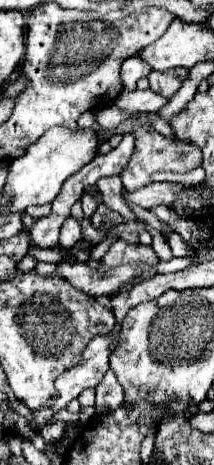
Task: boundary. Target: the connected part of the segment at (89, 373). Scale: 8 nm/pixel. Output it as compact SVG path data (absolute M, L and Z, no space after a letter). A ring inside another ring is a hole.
M114 330L108 334L96 334L86 346L82 360L74 368L58 376L56 394L54 394L54 400L50 400L52 402L50 408L42 408L42 412L34 412L30 426L36 430L38 426L48 424L50 416L62 410L70 400L78 398L78 394L84 388L96 388L108 370L108 358L114 352L116 344L118 340L114 338Z

